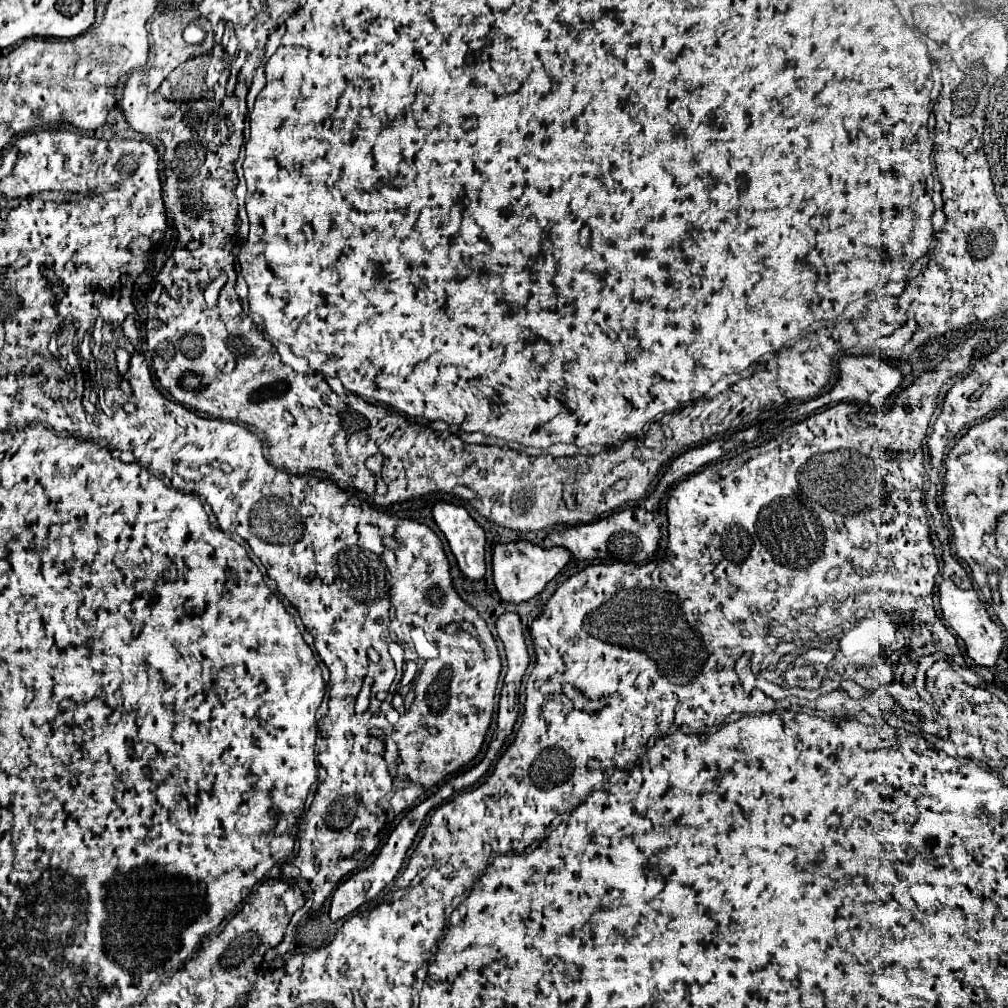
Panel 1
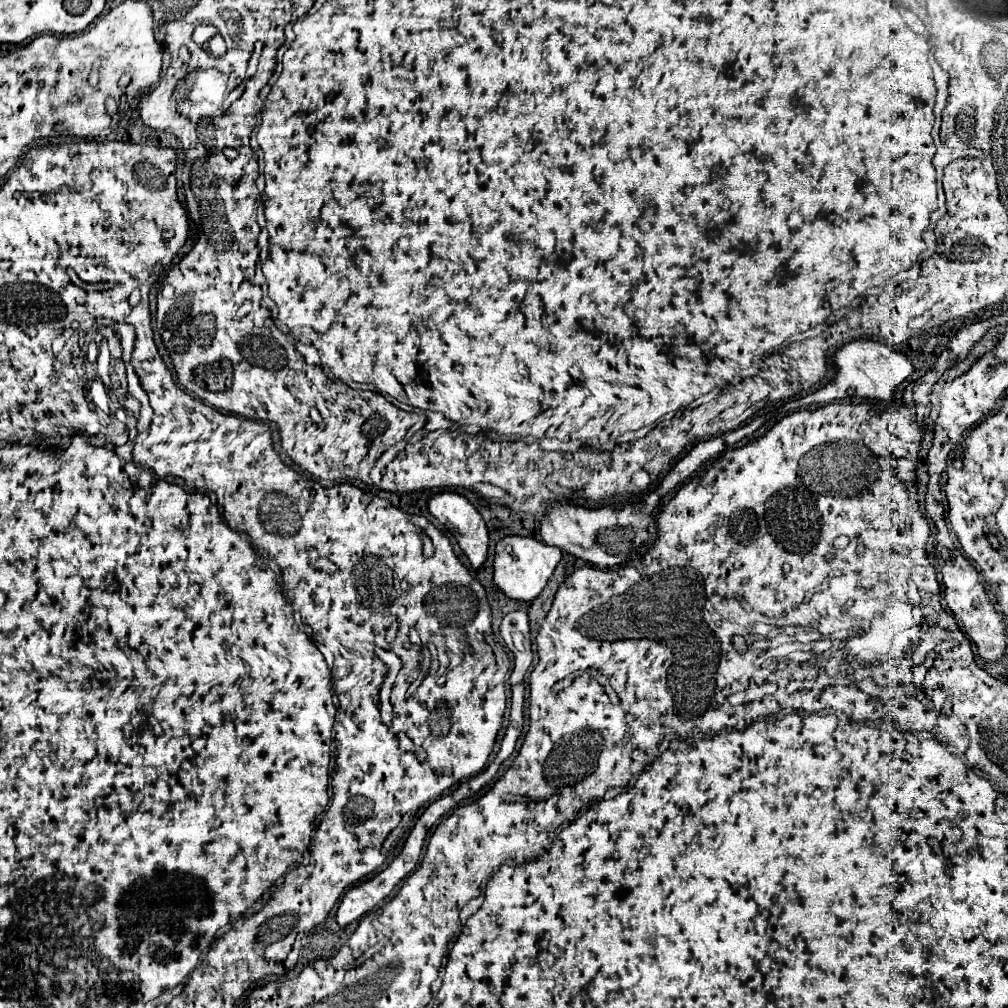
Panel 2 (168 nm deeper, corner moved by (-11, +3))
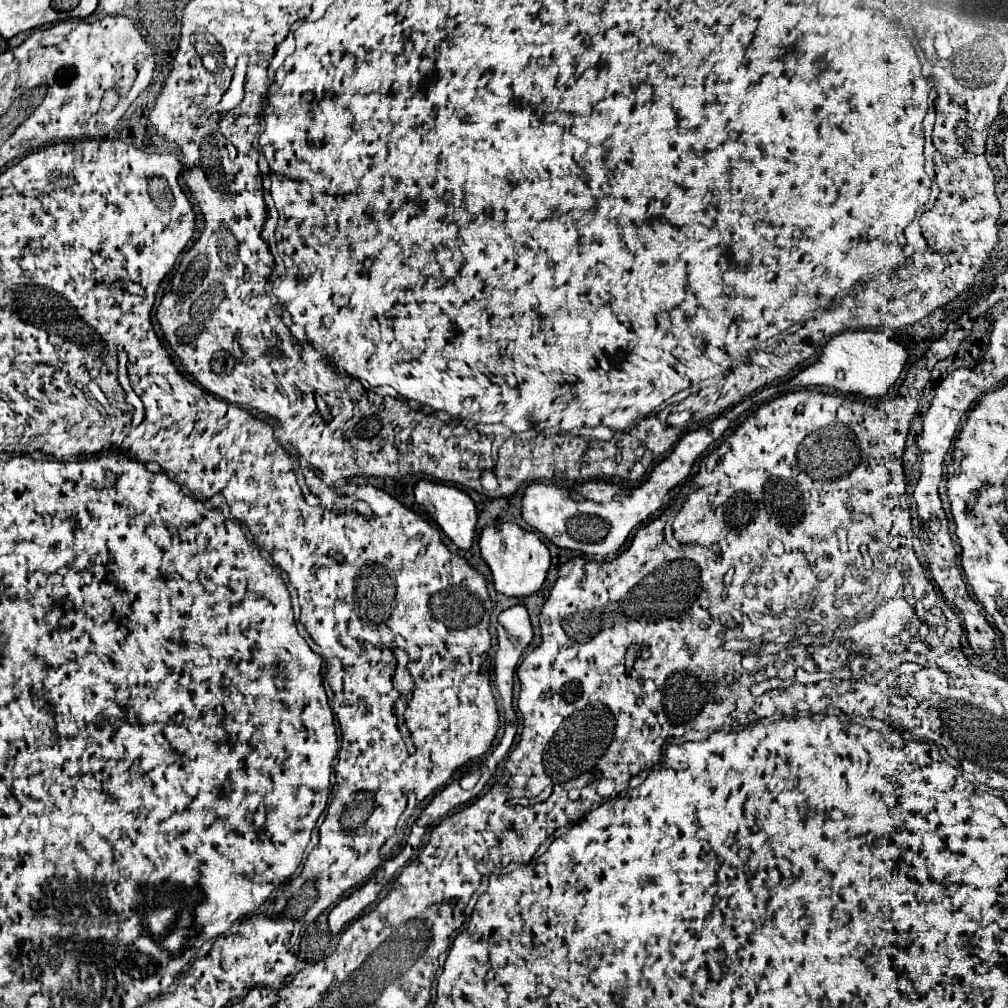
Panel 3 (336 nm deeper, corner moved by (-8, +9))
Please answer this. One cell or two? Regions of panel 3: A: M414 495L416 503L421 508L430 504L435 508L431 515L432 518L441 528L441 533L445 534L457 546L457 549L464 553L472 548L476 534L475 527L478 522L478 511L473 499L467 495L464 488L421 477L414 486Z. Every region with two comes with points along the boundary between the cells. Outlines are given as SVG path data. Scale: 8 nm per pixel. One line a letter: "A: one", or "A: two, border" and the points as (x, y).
A: one

